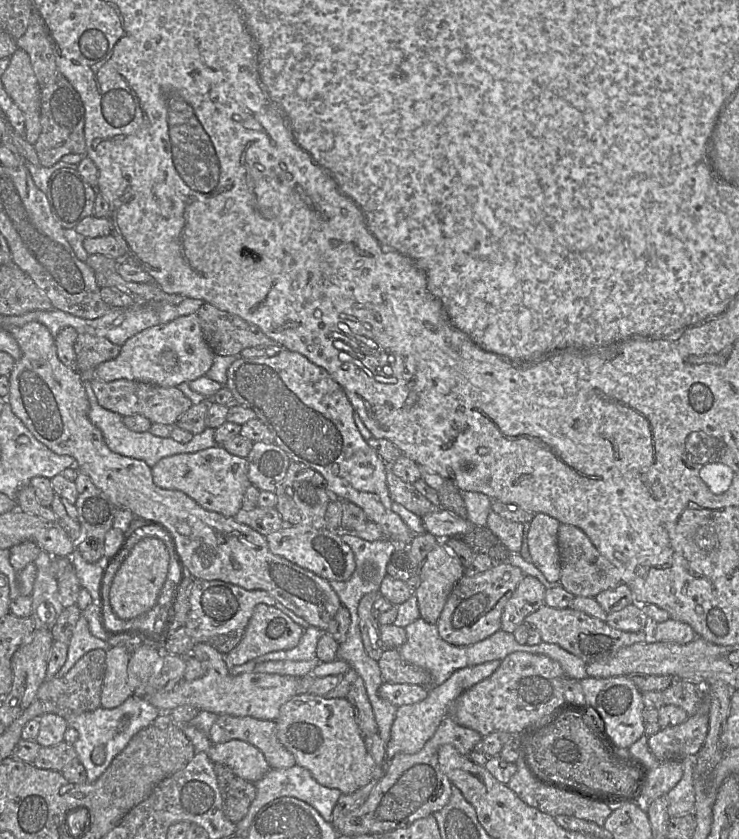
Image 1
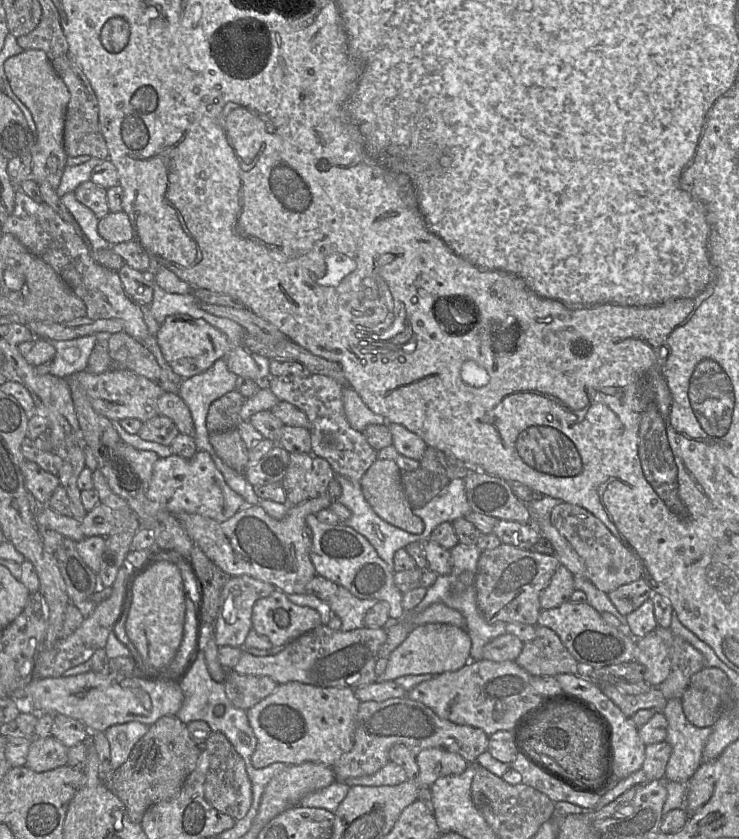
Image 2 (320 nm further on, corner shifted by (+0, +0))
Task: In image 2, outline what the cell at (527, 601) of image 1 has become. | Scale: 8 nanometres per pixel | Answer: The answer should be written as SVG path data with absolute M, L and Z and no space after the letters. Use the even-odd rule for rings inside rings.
M560 564L552 576L550 584L540 594L541 610L556 608L568 602L574 590L573 574Z

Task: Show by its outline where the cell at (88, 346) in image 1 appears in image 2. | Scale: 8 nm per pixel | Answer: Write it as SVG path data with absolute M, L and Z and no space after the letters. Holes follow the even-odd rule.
M124 331L111 334L108 342L111 359L121 368L148 378L164 392L179 393L179 384L171 382L154 355L139 341Z

